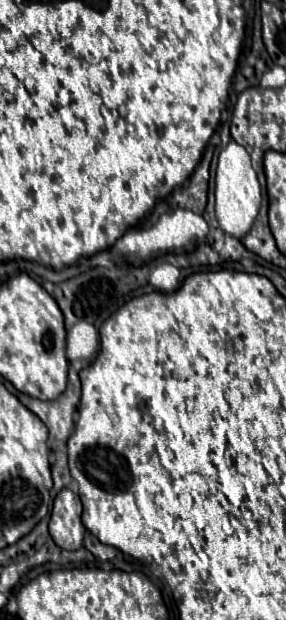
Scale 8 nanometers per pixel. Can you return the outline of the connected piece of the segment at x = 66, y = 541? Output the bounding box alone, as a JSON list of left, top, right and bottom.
[49,489,85,551]

